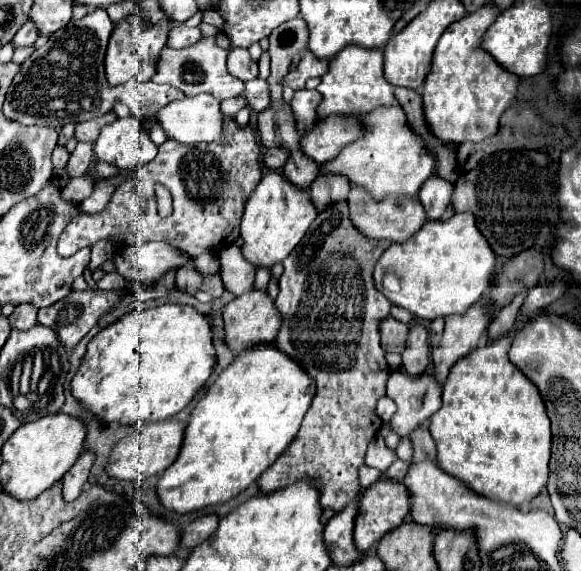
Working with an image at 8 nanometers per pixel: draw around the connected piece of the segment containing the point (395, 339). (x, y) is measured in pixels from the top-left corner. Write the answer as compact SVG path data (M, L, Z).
M389 316L387 320L381 320L379 332L381 332L381 348L385 352L401 354L405 350L405 340L407 340L407 332L409 332L407 324Z

